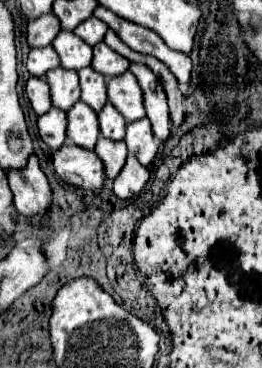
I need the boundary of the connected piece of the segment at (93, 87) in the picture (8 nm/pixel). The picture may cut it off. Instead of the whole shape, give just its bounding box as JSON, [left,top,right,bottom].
[79,67,107,113]

